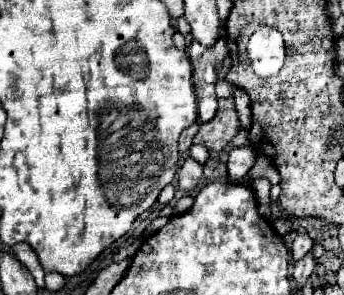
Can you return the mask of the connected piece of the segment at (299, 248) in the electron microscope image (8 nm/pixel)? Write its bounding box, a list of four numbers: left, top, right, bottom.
[291,233,313,261]

